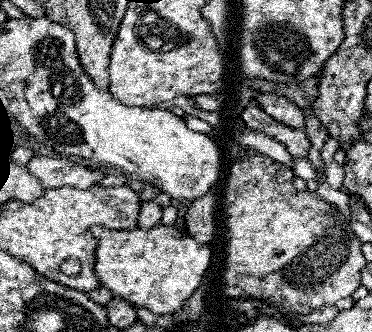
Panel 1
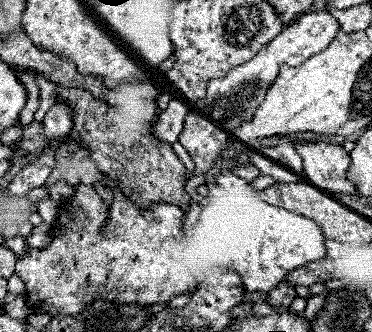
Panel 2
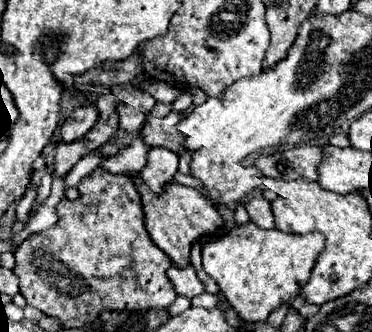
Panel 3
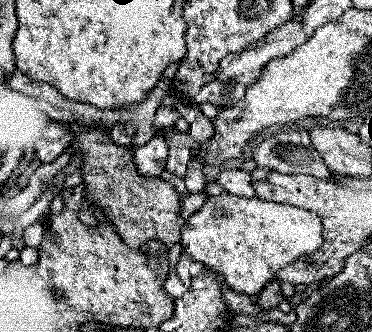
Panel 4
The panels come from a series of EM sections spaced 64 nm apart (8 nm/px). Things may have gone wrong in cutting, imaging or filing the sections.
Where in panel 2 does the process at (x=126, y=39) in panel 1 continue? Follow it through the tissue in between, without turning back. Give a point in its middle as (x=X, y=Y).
(x=212, y=36)

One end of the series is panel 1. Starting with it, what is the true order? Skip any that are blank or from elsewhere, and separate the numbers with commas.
1, 3, 4, 2

